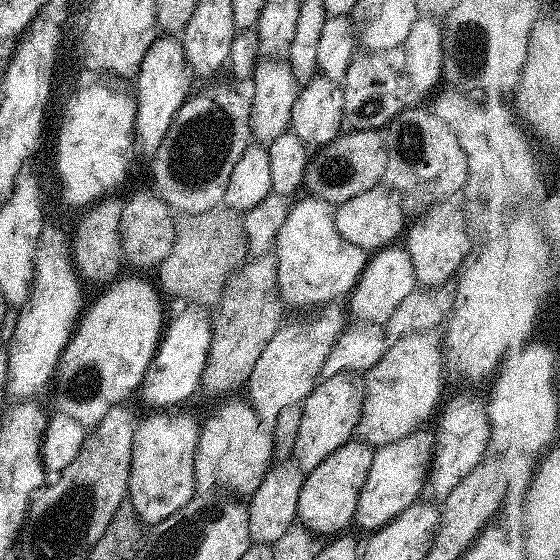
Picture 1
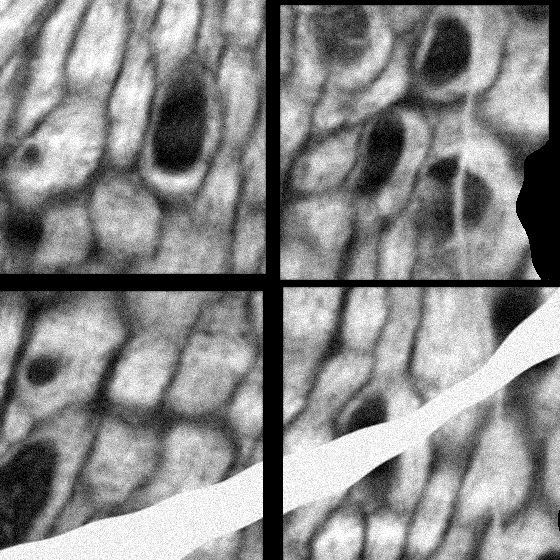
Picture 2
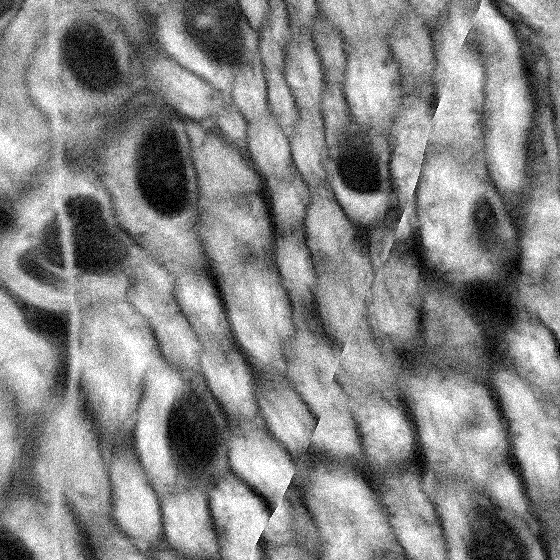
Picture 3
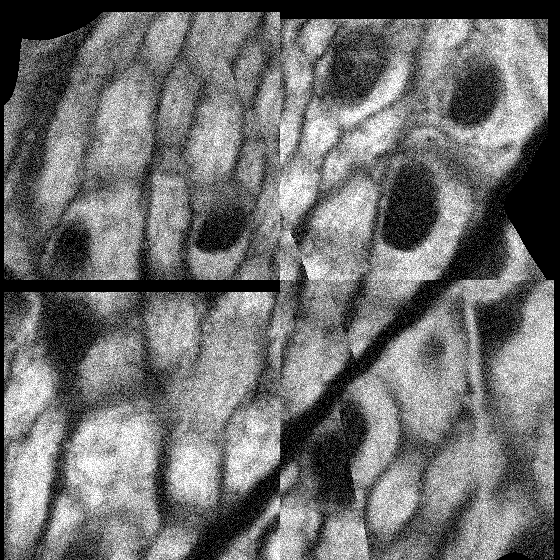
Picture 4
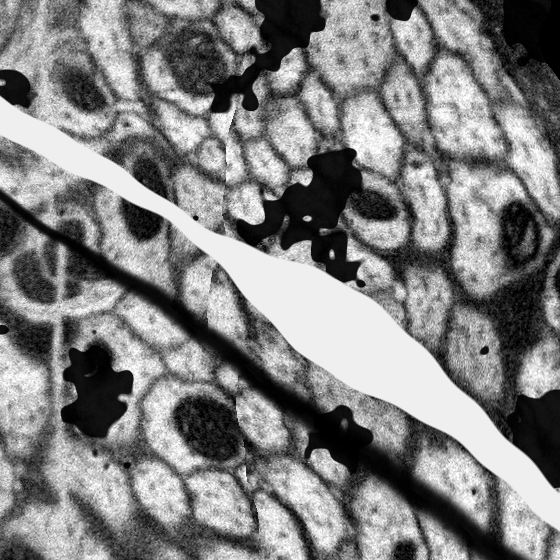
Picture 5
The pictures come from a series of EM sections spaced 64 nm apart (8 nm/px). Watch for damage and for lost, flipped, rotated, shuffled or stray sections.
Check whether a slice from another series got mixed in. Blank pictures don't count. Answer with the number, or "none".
none

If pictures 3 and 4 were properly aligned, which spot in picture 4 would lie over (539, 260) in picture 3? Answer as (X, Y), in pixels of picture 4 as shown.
(20, 275)

